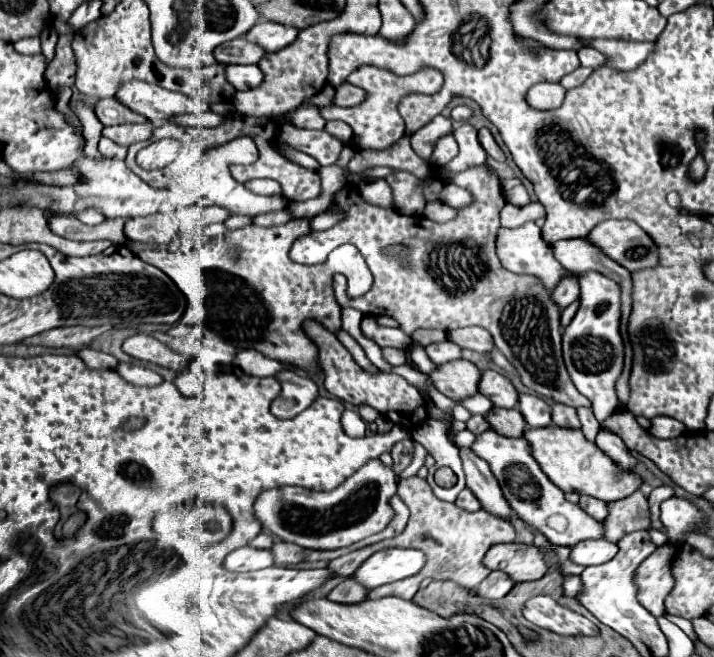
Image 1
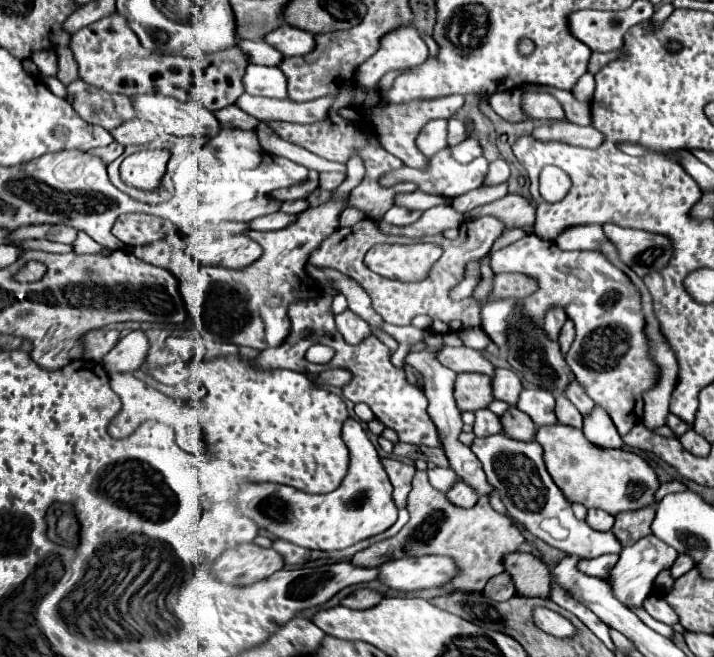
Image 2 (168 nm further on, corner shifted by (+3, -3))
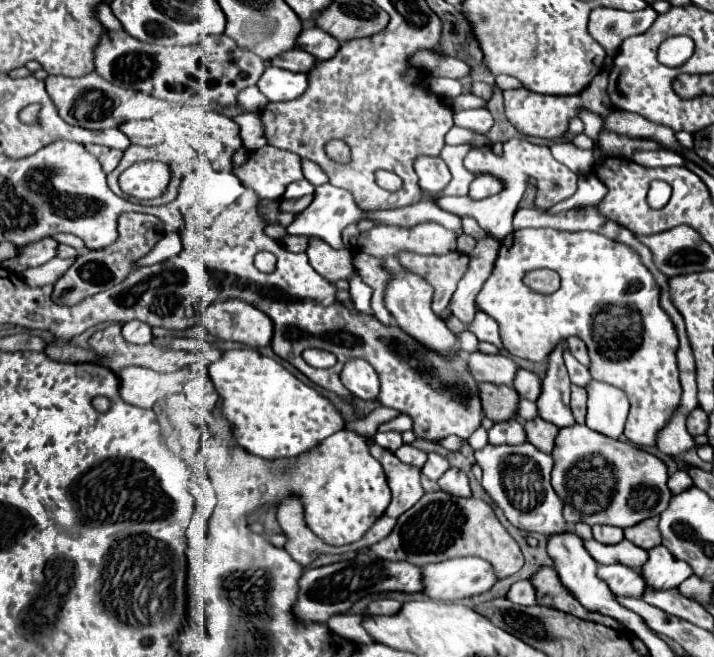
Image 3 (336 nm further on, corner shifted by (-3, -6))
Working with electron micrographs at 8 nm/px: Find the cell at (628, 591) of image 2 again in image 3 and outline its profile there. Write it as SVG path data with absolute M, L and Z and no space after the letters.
M660 544L648 550L648 560L642 566L640 574L646 586L668 590L668 588L676 588L682 580L686 580L692 574L692 568L686 562L674 558L668 552L668 548Z

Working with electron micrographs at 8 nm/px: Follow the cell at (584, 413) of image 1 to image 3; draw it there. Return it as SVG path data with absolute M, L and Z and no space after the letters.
M568 350L564 352L564 362L566 362L566 368L568 368L568 374L570 374L572 384L576 384L580 388L586 388L586 384L590 384L590 380L592 380L588 368L582 366L578 360L574 360Z

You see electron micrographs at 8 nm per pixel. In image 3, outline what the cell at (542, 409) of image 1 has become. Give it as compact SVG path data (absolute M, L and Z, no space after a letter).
M558 344L548 356L548 372L542 380L542 392L536 400L538 416L552 422L558 428L572 426L574 416L570 412L570 378L562 360L564 346Z

